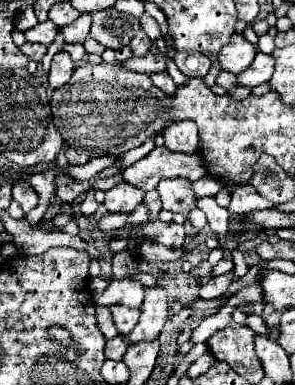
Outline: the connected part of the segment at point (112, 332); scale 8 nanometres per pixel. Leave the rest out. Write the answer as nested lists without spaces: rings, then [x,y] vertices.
[[[96,307],[95,316],[98,327],[101,331],[103,331],[104,337],[107,337],[107,339],[113,339],[113,337],[118,335],[118,331],[116,330],[116,327],[114,327],[114,322],[109,307]]]

